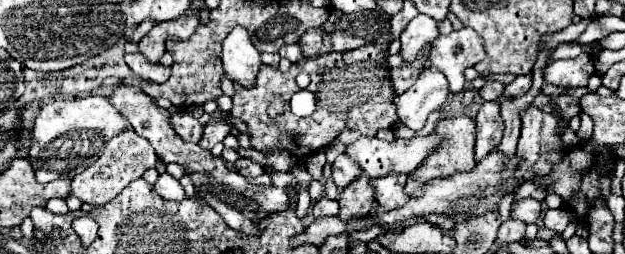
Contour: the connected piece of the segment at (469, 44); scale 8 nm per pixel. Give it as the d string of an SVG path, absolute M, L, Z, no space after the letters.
M470 27L440 35L432 49L432 69L442 71L450 83L452 93L462 93L466 79L464 69L474 67L486 57L482 39Z

